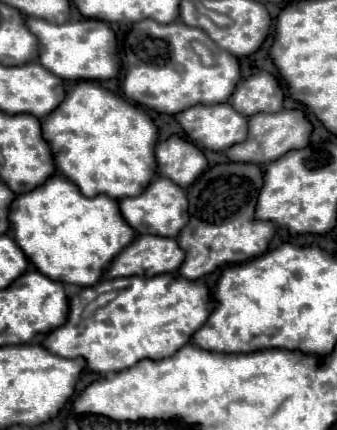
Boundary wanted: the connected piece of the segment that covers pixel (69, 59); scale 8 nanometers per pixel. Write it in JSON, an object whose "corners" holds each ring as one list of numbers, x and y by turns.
{"corners":[[26,18,26,26,40,40,40,64,46,64,50,72,64,80,110,80,116,78,122,66,118,54,118,42,114,30,102,20,80,20,80,22,48,22,42,18]]}

